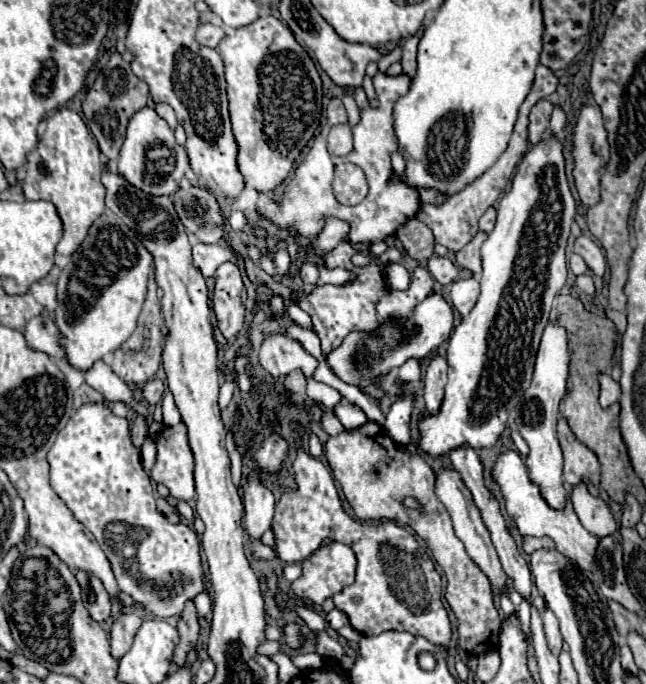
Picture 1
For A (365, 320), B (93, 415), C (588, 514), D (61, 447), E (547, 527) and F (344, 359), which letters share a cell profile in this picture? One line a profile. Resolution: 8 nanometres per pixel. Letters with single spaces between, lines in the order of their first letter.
A
B D
C
E
F

